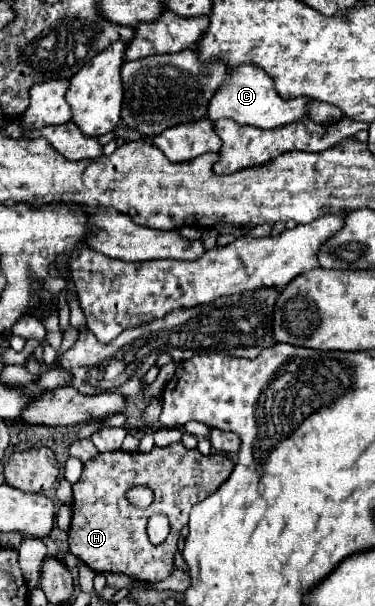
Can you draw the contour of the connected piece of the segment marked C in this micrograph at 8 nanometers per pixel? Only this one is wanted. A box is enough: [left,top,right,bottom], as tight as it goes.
[208,64,308,128]

